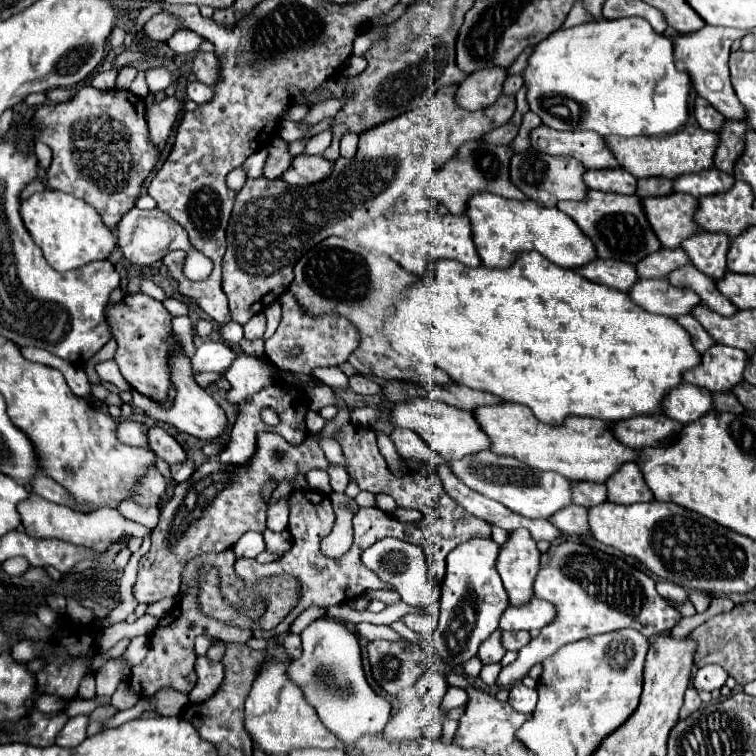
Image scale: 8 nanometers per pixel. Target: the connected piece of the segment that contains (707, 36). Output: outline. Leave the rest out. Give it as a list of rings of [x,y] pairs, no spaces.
[[[703,26],[695,34],[683,34],[683,36],[675,38],[675,64],[679,66],[679,70],[689,72],[697,94],[703,96],[715,110],[719,110],[725,118],[735,118],[739,122],[745,122],[747,112],[731,86],[729,66],[727,66],[729,48],[741,36],[745,36],[743,30],[723,28],[723,26]]]

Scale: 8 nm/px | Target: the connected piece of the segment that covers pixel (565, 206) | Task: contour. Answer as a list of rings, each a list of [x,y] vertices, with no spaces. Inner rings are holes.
[[[589,190],[587,202],[559,202],[557,208],[569,214],[577,222],[577,226],[595,242],[599,258],[613,258],[637,264],[649,254],[655,254],[663,248],[651,224],[647,222],[647,216],[643,214],[639,196],[621,196],[621,194]]]

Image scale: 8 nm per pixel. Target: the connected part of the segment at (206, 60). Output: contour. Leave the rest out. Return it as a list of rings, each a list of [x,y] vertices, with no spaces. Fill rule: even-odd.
[[[197,52],[195,62],[193,62],[193,74],[197,76],[199,82],[203,82],[207,86],[213,86],[219,80],[219,72],[221,72],[219,60],[213,54]]]

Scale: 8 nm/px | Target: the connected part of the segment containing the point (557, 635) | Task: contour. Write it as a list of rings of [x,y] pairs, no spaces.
[[[561,542],[543,554],[543,564],[535,578],[535,596],[549,600],[555,608],[559,608],[559,618],[555,618],[551,626],[543,628],[535,640],[519,650],[513,664],[501,670],[495,682],[497,688],[511,688],[517,680],[523,680],[529,674],[533,664],[541,664],[561,646],[577,642],[579,638],[607,634],[621,628],[635,628],[645,638],[653,638],[669,632],[681,620],[681,612],[675,610],[669,600],[659,596],[651,576],[639,572],[621,558],[579,542]]]

